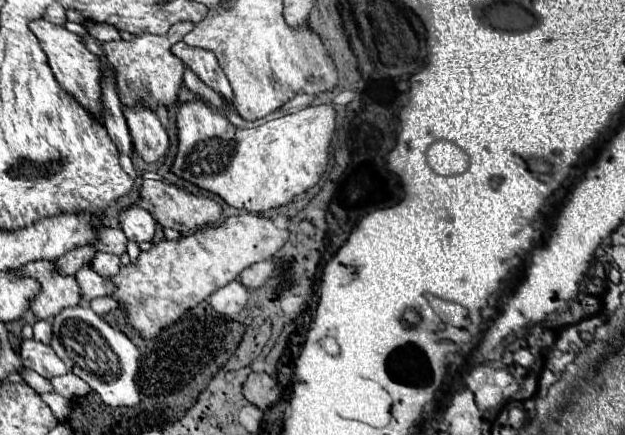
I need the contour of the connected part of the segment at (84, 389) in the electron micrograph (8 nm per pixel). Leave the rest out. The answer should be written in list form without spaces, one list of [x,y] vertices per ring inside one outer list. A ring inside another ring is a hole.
[[[71,371],[65,373],[65,375],[59,375],[59,377],[51,377],[49,381],[53,385],[53,391],[63,395],[63,397],[67,397],[67,399],[85,397],[91,391],[89,385],[83,379],[79,379],[77,375],[73,375]]]

